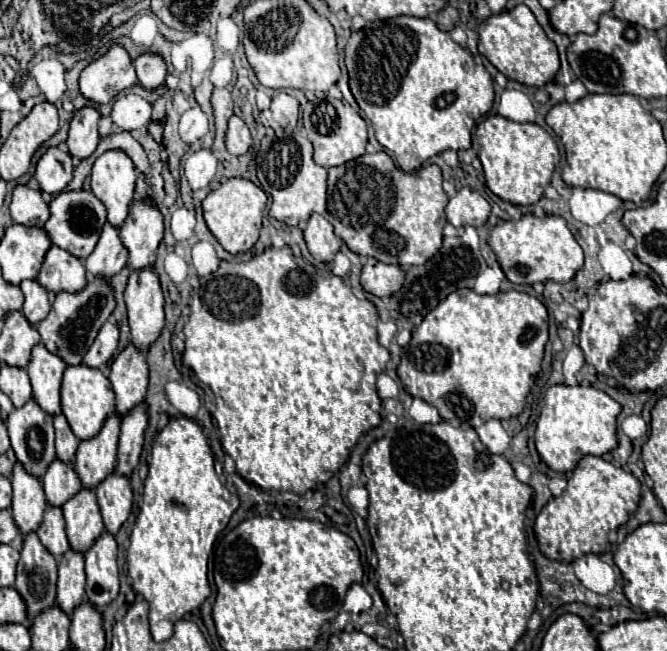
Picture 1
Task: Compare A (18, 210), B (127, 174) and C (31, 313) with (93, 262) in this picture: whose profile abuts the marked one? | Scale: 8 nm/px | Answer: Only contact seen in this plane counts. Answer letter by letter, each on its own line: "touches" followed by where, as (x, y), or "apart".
A: apart
B: touches (112, 223)
C: apart

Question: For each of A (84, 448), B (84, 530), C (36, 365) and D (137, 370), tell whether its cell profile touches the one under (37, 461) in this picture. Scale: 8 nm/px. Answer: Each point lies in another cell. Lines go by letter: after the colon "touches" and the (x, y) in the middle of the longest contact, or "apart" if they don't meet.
A: apart
B: apart
C: touches (41, 407)
D: apart

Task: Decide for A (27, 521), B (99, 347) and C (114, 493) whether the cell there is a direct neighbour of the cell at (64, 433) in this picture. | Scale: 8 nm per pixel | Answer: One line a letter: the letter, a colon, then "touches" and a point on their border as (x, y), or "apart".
A: apart
B: apart
C: apart

